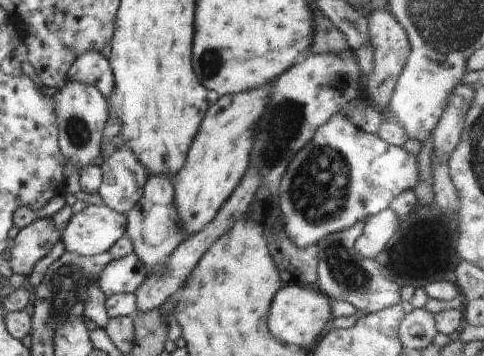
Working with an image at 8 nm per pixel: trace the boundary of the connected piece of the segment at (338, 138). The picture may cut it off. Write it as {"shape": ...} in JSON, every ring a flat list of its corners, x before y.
{"shape":[[338,113,314,133,314,138,296,153,288,165,281,180,276,209,282,215,282,227,288,238,297,247,306,248,317,245,320,239,334,231,344,230,389,208,392,199,405,190,413,189,418,173,416,157,400,146,385,143,376,134,364,132]]}

